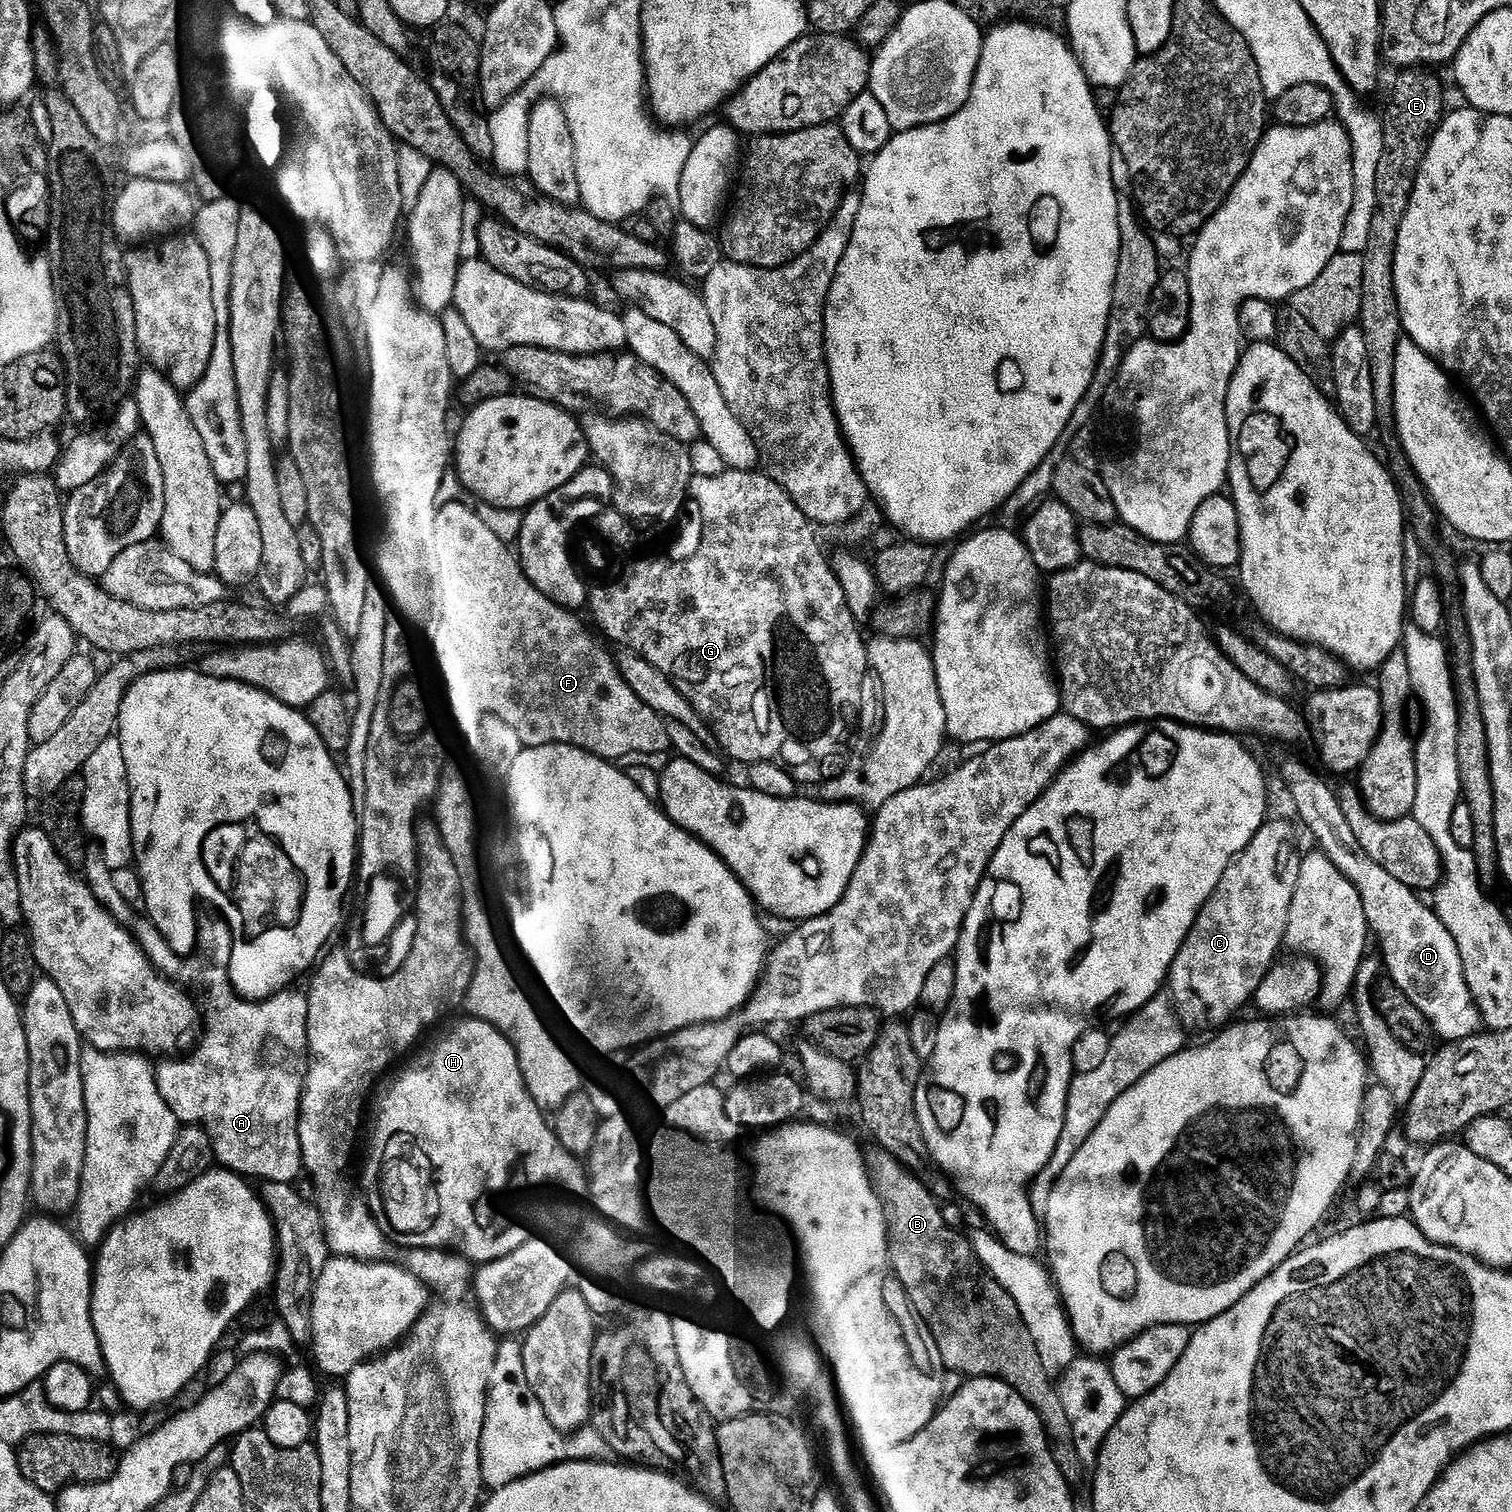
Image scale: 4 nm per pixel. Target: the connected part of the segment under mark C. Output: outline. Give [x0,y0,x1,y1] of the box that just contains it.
[1166,818,1301,1026]

